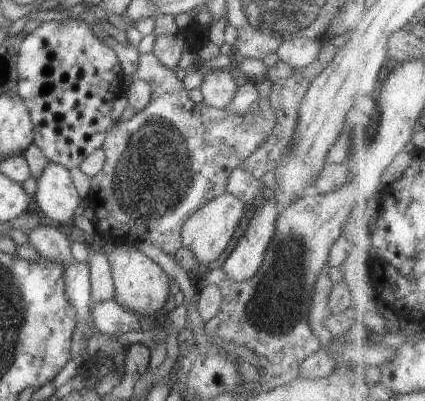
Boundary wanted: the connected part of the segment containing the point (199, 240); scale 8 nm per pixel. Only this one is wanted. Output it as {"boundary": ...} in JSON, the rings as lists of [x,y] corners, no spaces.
{"boundary":[[[223,193],[207,201],[199,210],[191,213],[181,225],[180,237],[182,246],[185,246],[195,257],[198,263],[209,264],[225,250],[227,242],[233,236],[233,230],[243,214],[245,203],[229,193]]]}

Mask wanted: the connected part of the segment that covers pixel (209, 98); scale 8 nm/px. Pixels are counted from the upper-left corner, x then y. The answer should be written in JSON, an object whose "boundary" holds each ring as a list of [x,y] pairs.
{"boundary":[[[220,68],[203,70],[200,85],[202,103],[208,107],[224,110],[238,88],[233,74],[234,72],[227,72]]]}

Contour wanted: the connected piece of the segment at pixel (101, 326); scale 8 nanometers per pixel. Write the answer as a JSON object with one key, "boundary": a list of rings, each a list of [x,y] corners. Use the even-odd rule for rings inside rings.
{"boundary":[[[113,299],[94,303],[90,316],[95,328],[109,336],[140,330],[138,316],[121,308]]]}

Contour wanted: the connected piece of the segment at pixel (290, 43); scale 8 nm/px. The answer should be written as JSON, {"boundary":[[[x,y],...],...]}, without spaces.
{"boundary":[[[299,37],[281,41],[281,44],[278,44],[275,48],[274,53],[278,60],[296,70],[309,63],[316,65],[316,56],[320,46],[319,40]]]}

